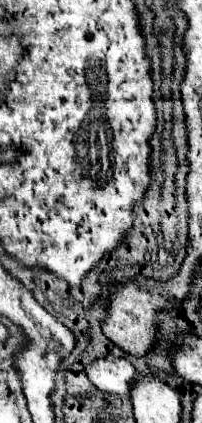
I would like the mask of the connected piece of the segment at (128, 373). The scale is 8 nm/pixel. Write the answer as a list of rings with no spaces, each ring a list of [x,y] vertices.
[[[107,356],[103,360],[93,362],[87,368],[89,380],[103,392],[129,396],[131,394],[131,380],[135,380],[137,370],[127,358],[113,358]]]

